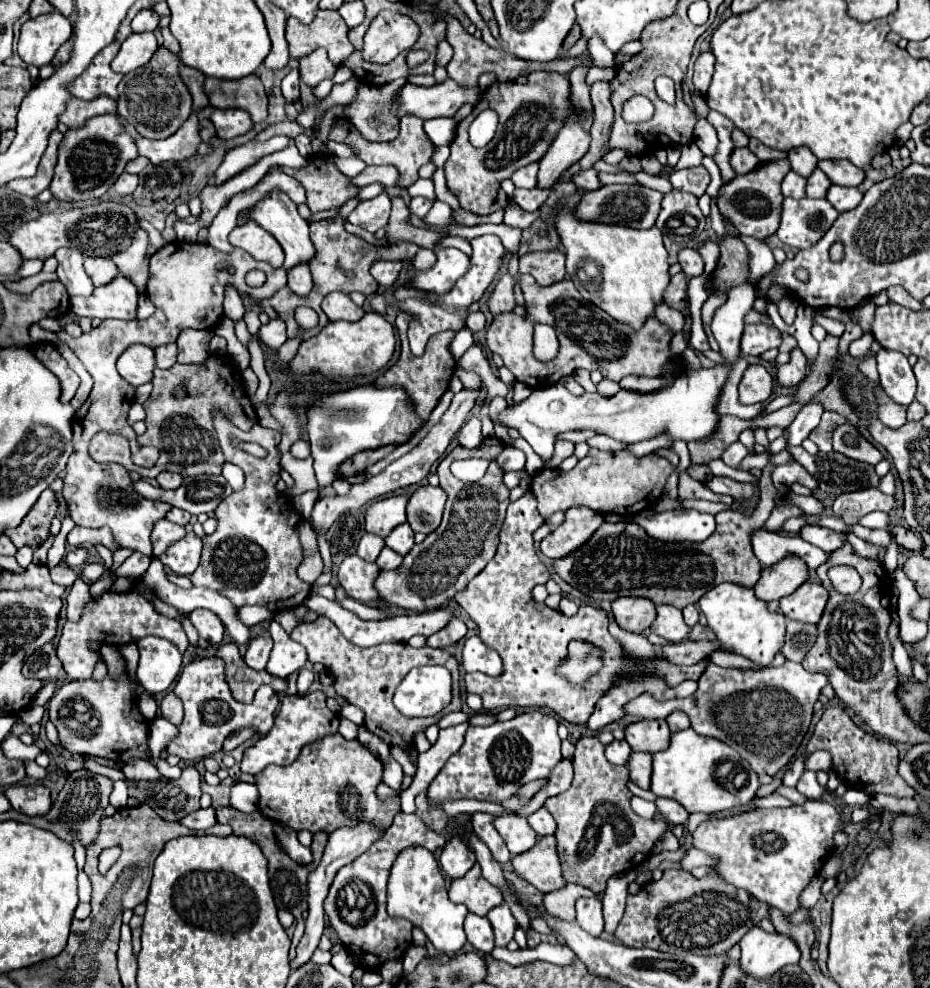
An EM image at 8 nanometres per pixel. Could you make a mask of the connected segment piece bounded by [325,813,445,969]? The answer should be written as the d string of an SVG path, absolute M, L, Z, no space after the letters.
M399 813L393 819L393 825L377 839L363 855L359 855L353 863L345 865L327 895L325 913L329 917L331 927L337 931L339 939L345 947L359 959L365 969L379 969L381 963L389 959L401 959L411 943L413 925L407 919L391 919L387 915L387 879L391 871L391 863L395 855L407 847L427 847L429 851L437 851L445 845L445 837L435 833L433 829L423 827L417 815Z

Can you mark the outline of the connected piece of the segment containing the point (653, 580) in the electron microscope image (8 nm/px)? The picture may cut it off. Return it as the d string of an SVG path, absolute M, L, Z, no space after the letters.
M769 463L762 470L759 489L763 489L763 499L759 499L755 511L745 517L739 511L721 511L717 513L715 533L701 543L663 543L651 539L643 527L637 523L605 523L595 531L595 535L569 557L555 561L555 571L571 587L583 591L595 601L607 599L615 601L623 595L649 597L655 605L667 603L679 609L689 603L697 603L711 587L731 581L743 587L755 587L761 577L761 563L755 559L751 549L751 533L765 525L775 507L775 493L771 472L773 464Z

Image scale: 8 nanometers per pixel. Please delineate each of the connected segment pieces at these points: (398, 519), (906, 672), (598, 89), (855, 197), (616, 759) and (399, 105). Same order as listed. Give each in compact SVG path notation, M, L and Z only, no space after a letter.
M393 495L379 501L373 501L365 513L365 529L367 533L375 533L379 537L387 537L397 525L405 523L405 507L407 495Z
M893 623L893 625L889 627L889 639L891 639L891 643L893 643L893 661L895 661L897 669L899 669L899 673L901 673L905 679L911 679L911 677L913 677L911 657L909 657L905 645L897 639L897 635L899 635L899 629L897 629L897 625Z
M597 81L591 85L591 103L593 103L593 127L591 127L591 145L587 155L579 161L581 169L591 169L603 155L609 153L607 139L613 125L613 105L611 105L611 85L607 81Z
M831 185L829 193L827 193L827 199L829 203L833 203L833 207L843 213L847 209L855 209L861 199L863 199L863 193L857 189L857 187L841 187L841 185Z
M613 741L611 745L607 745L605 755L613 765L627 765L627 759L631 755L631 747L627 741Z
M447 79L433 87L405 85L393 105L397 117L405 113L417 115L419 119L453 117L461 105L477 105L481 99L479 87L461 87L453 79Z

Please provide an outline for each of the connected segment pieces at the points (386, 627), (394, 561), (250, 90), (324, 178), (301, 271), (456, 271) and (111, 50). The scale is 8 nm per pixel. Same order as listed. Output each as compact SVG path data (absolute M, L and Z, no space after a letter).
M311 593L311 595L307 597L305 605L307 605L309 609L313 609L313 611L325 615L325 617L329 617L329 619L339 627L339 631L341 631L351 643L355 643L355 645L359 645L359 647L373 647L373 645L389 643L389 641L393 641L393 643L401 641L401 643L403 643L403 641L407 641L407 639L413 637L413 635L423 635L423 637L427 637L427 635L433 635L435 631L443 629L443 627L455 617L455 613L453 613L451 609L443 607L443 609L435 609L435 611L411 613L411 615L401 615L401 617L393 617L393 619L381 619L381 621L371 619L371 621L365 621L365 619L359 619L355 613L345 611L343 607L339 607L335 601L329 601L329 599L325 599L325 597L317 595L317 593Z
M385 547L385 549L379 553L379 557L377 557L375 563L377 563L381 569L397 569L397 567L403 563L403 557L401 557L399 553L391 551L389 547Z
M249 75L239 81L223 81L223 79L205 79L203 91L209 97L209 105L215 109L243 109L251 115L253 123L261 123L267 117L267 95L263 83L257 75Z
M315 155L315 161L311 157L309 169L301 169L301 171L285 169L285 171L291 171L291 175L295 175L295 179L305 187L309 195L309 209L313 213L331 207L341 207L359 191L357 187L349 185L349 177L337 171L331 155Z
M301 263L301 265L295 265L295 269L287 271L287 285L293 293L297 295L307 295L313 287L313 279L311 279L311 271L309 271L309 265L307 263Z
M453 247L433 249L437 255L437 261L431 269L417 271L415 277L409 281L407 287L421 289L421 291L435 291L439 295L447 293L459 277L463 277L469 271L469 257Z
M113 41L99 55L95 55L95 59L87 67L87 71L83 75L79 75L79 79L75 79L75 83L69 85L73 97L87 101L87 99L95 99L99 95L107 95L111 99L118 99L117 87L123 75L115 73L109 63L117 55L119 45L121 45L119 41Z

